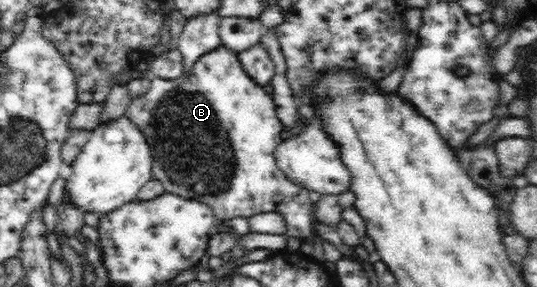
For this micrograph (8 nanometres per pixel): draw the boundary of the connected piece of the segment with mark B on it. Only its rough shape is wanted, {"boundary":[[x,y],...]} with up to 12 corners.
{"boundary":[[221,45],[142,130],[151,179],[216,224],[316,234],[274,100]]}

